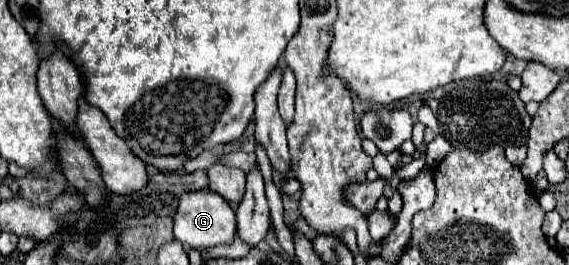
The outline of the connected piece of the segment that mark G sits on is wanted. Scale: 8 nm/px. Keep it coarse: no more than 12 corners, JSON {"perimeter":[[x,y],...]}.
{"perimeter":[[208,189],[186,193],[174,239],[186,249],[230,245],[232,207]]}

